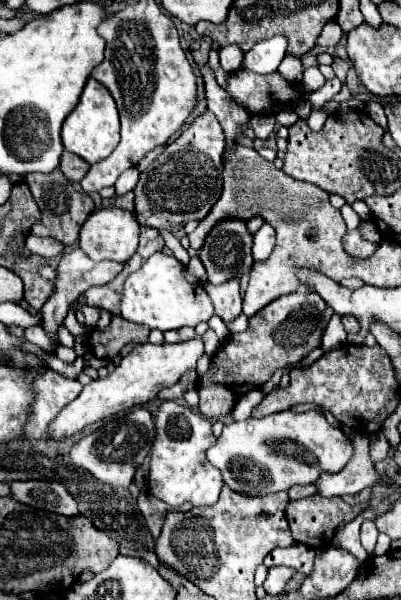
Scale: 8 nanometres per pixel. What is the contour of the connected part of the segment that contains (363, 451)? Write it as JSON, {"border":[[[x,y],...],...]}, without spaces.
{"border":[[[355,435],[355,459],[343,471],[327,475],[321,473],[315,481],[319,495],[323,497],[339,497],[339,495],[355,495],[365,487],[373,487],[379,483],[377,471],[369,457],[369,435]]]}

